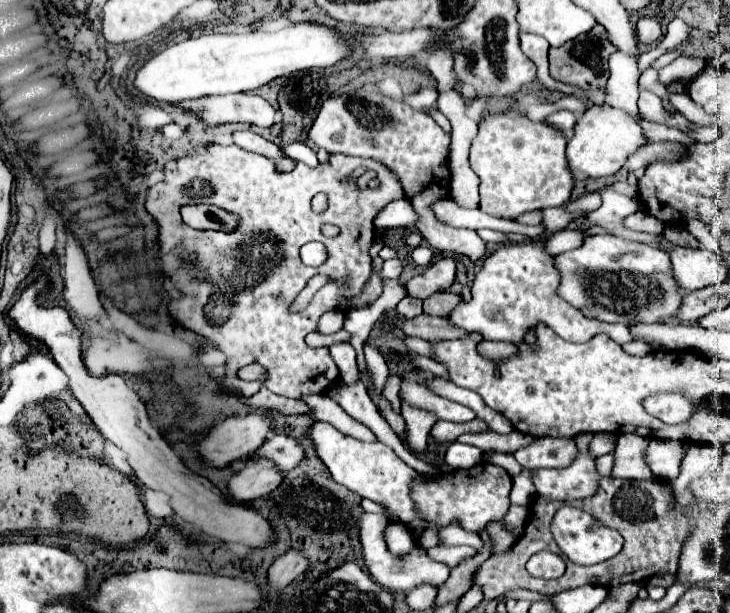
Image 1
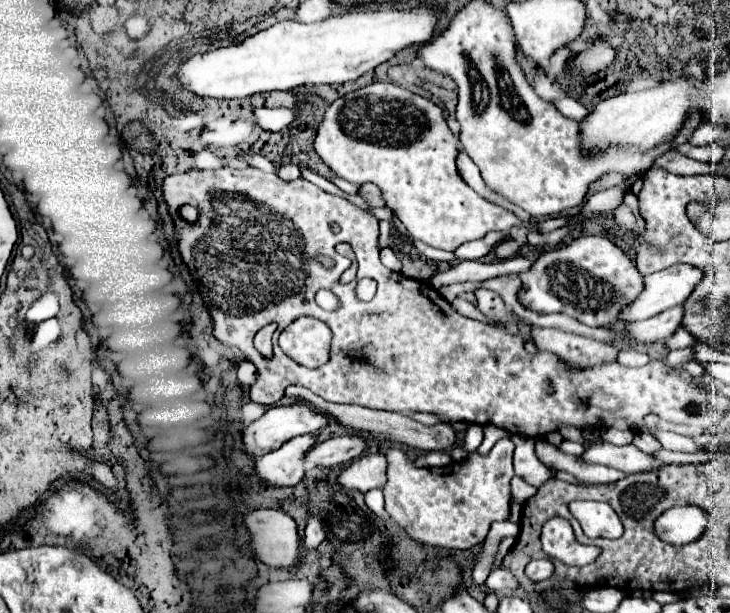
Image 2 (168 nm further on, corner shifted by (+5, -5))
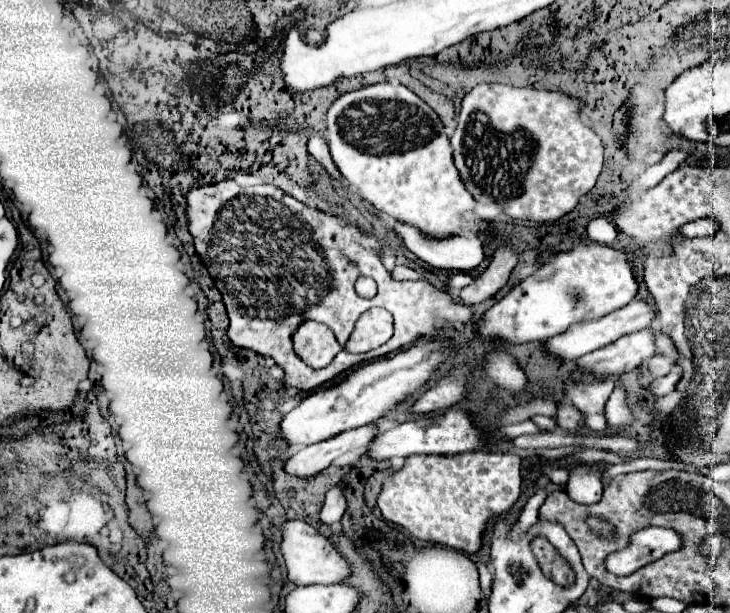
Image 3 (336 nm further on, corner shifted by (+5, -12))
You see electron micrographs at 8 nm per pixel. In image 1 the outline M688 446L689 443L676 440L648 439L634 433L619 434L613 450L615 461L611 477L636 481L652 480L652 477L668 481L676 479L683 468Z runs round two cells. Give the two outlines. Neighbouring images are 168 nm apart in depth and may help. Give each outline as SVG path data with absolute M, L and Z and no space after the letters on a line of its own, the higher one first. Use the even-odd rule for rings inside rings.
M634 433L617 435L611 477L623 480L652 480L653 473L645 459L650 439Z
M650 439L645 449L645 459L653 477L663 480L676 479L683 468L689 443L668 439Z

